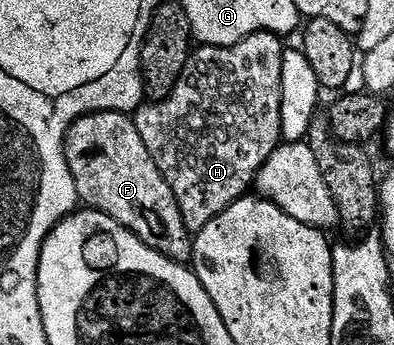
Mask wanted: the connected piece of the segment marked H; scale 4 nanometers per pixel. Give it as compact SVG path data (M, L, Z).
M259 31L250 37L246 37L241 43L233 47L197 46L189 55L186 69L178 77L172 92L159 102L145 102L135 112L134 118L138 133L142 133L142 141L146 141L146 149L150 149L150 157L154 161L154 165L158 165L162 177L166 177L166 181L170 185L170 189L178 203L182 221L189 233L195 233L202 230L206 225L210 225L210 221L214 221L214 217L222 214L231 203L249 194L253 190L256 174L262 169L265 161L274 154L276 148L281 146L282 57L286 47L285 44L280 43L283 43L281 36L273 35L270 31Z

